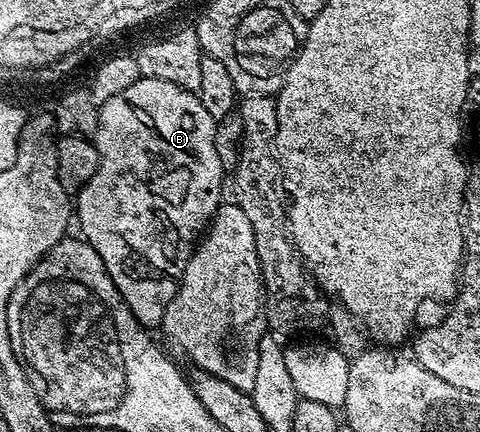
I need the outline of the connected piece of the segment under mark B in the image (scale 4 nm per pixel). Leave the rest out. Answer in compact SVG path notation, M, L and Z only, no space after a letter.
M141 78L134 81L130 86L126 86L126 90L122 90L122 94L114 94L114 98L110 98L106 103L99 105L98 111L100 124L96 127L94 143L100 155L100 165L94 178L90 178L90 182L81 188L75 197L74 212L78 220L80 216L80 228L84 231L81 232L83 239L87 240L92 245L93 250L102 258L104 268L110 274L116 289L124 295L126 306L132 311L136 321L145 326L159 325L164 319L166 306L180 288L180 279L186 270L186 262L192 257L192 250L198 237L207 229L213 214L222 203L220 183L223 180L225 183L226 171L219 162L218 153L214 148L217 121L212 120L210 114L206 114L202 102L197 98L195 92L188 92L170 82L162 82L158 78L150 78L149 80Z

